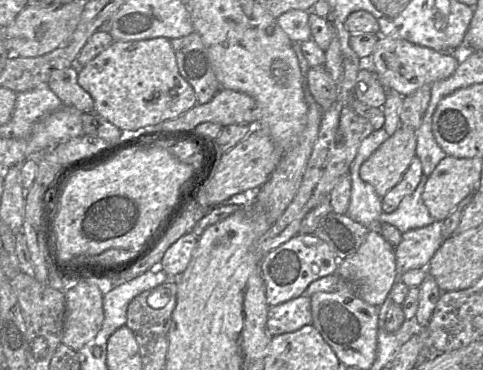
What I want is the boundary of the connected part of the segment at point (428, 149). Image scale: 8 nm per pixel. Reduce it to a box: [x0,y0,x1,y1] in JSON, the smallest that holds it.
[416,113,447,176]

